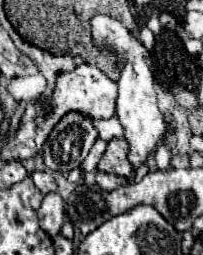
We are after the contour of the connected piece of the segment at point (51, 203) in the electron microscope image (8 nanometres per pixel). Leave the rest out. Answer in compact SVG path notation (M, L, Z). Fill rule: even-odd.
M47 193L37 215L43 231L47 231L51 237L59 235L59 229L65 222L65 203L59 193Z

